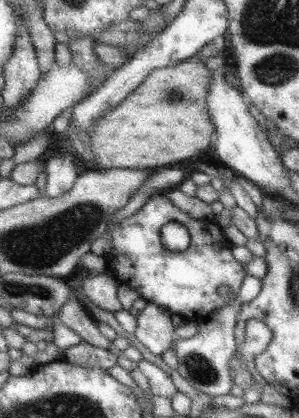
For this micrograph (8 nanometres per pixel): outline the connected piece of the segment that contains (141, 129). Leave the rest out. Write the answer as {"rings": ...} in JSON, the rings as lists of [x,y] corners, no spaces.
{"rings":[[[198,55],[180,61],[174,66],[150,70],[142,82],[134,87],[134,91],[130,91],[114,109],[96,121],[96,125],[92,127],[92,134],[89,135],[92,159],[84,162],[86,166],[121,170],[152,169],[152,166],[164,168],[166,164],[187,160],[190,156],[196,156],[198,152],[206,150],[210,146],[210,136],[215,129],[205,106],[208,79],[212,72],[213,70],[208,69]]]}

